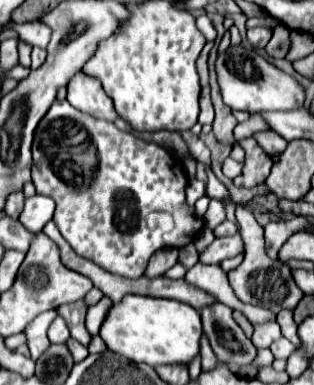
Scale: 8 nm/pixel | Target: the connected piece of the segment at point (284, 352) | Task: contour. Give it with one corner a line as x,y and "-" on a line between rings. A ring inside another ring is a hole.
280,337
278,341
274,341
274,343
270,345
270,351
274,353
274,357
276,357
276,359
288,359
288,357
296,351
296,347
294,347
288,339

